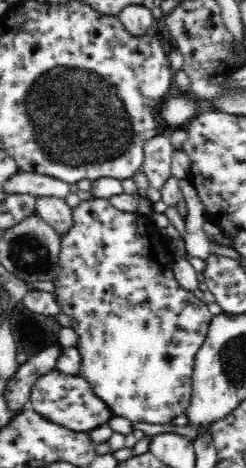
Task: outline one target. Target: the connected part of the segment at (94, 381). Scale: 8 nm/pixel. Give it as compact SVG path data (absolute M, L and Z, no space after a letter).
M94 199L89 202L81 202L80 205L72 209L74 216L74 228L62 236L61 253L60 253L60 274L54 281L56 285L56 294L54 301L62 307L62 312L66 316L72 316L76 320L73 329L79 336L77 345L82 355L81 369L79 374L82 375L92 387L94 394L102 399L108 405L113 416L123 416L131 422L147 422L148 424L172 424L174 418L185 414L186 409L190 406L192 390L193 368L196 353L202 343L206 340L208 326L213 315L208 311L208 306L203 300L198 300L193 292L182 289L174 277L172 253L167 247L169 238L159 234L149 216L143 216L139 213L120 212L113 208L107 199Z

